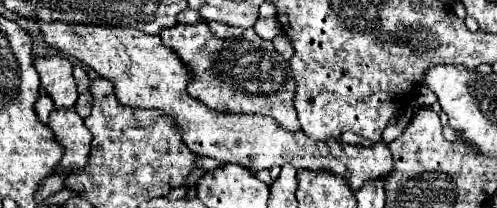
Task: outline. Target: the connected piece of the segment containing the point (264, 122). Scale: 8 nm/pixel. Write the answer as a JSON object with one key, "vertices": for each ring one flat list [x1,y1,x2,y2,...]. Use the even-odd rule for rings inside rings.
{"vertices":[[32,19,46,41,48,47,58,49,66,55,76,57,84,65,92,67,100,77,112,81,122,105,134,109,160,109,170,115,184,139,184,143,202,157,212,157,218,161,240,163,250,171,272,169,272,165,292,165,296,169,324,171,330,169,348,181,350,189,356,191,372,179,384,179,394,169,394,159,384,145,384,141,374,143,374,147,348,145,338,139,314,141,304,131,288,133,276,125,272,117,264,115,244,115,244,113,220,113,208,109,198,99,186,93,186,81,190,79,188,67,176,57,172,49,162,45,160,35,148,35,130,27,102,27,84,23,44,23]]}

